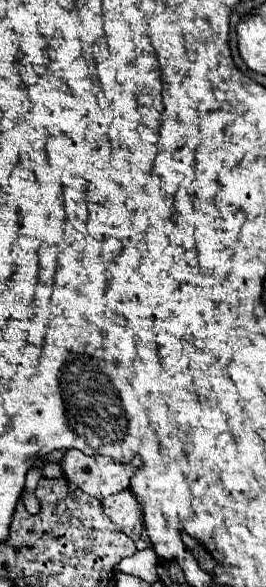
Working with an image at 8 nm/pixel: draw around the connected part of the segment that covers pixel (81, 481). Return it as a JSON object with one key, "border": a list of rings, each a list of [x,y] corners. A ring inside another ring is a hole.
{"border":[[[67,450],[61,462],[63,476],[69,480],[69,492],[85,492],[97,500],[129,488],[131,476],[141,468],[141,460],[117,464],[111,458],[87,456],[79,450]]]}

